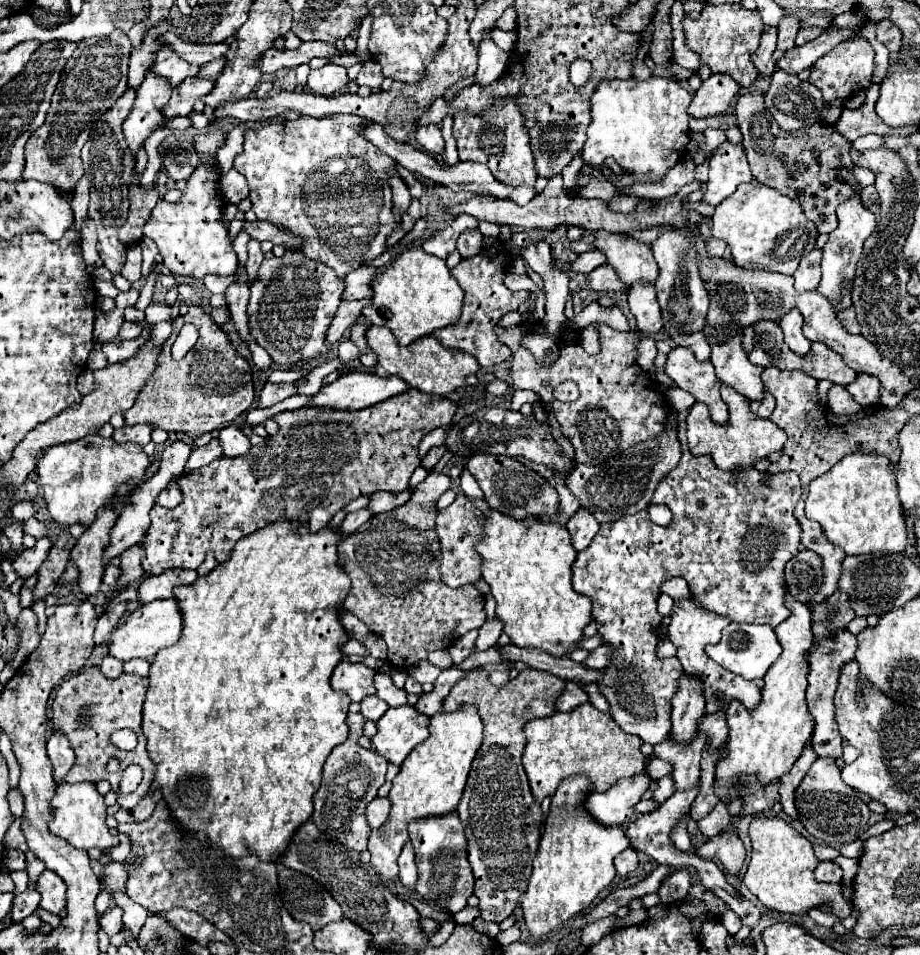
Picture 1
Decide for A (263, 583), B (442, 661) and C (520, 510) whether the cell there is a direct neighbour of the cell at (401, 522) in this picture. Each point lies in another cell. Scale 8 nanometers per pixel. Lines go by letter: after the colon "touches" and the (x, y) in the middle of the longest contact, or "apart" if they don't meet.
A: touches (344, 571)
B: touches (436, 650)
C: apart

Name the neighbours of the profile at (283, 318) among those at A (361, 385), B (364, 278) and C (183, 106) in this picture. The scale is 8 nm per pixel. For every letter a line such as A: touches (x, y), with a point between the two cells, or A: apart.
A: apart
B: touches (343, 289)
C: apart

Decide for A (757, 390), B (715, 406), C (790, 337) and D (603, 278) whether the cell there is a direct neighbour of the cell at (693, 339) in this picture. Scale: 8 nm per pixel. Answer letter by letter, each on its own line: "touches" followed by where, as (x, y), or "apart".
A: touches (707, 344)
B: touches (691, 352)
C: apart
D: apart

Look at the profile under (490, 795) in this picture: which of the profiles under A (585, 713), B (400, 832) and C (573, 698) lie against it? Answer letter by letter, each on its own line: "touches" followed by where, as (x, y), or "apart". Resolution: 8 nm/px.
A: touches (523, 751)
B: touches (478, 748)
C: touches (559, 695)

